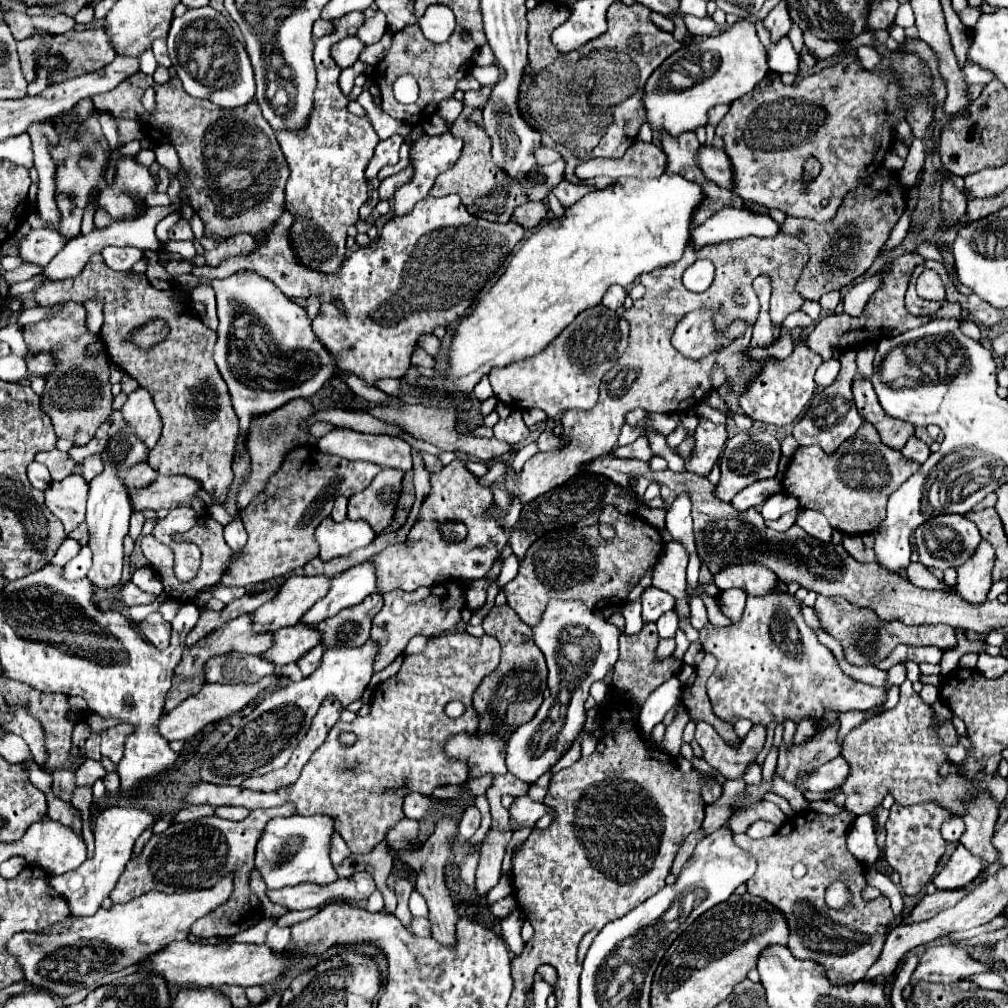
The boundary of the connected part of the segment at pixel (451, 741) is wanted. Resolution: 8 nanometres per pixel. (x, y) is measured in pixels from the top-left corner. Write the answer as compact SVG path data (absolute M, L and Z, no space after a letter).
M502 728L490 734L452 734L444 742L444 754L450 760L460 760L468 766L468 778L500 776L506 774L504 748L506 738L510 738L514 728Z

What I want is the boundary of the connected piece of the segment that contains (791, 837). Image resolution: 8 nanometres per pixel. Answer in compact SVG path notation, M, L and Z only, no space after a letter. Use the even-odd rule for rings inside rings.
M806 808L794 818L788 818L770 838L750 840L748 834L734 834L734 842L758 860L758 870L750 878L748 892L782 910L790 926L788 950L798 960L812 960L824 966L824 972L834 986L854 984L866 976L866 970L882 952L886 926L894 920L894 912L886 898L876 898L870 902L862 898L862 888L866 886L864 866L846 850L846 832L852 822L854 816L846 810L836 816L824 816L812 808ZM796 862L802 862L808 868L806 876L800 880L792 876ZM836 880L844 882L854 894L852 906L838 910L838 918L834 918L834 910L824 902L826 888Z

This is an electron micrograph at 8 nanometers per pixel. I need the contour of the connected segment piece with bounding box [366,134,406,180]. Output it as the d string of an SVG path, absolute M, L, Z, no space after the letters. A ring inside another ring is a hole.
M398 134L390 136L386 140L380 140L378 146L374 148L374 156L372 156L370 164L366 166L366 178L372 180L372 178L376 178L376 174L380 172L380 168L394 166L398 162L398 150L400 150L400 146L404 142L406 142L406 138L402 138Z

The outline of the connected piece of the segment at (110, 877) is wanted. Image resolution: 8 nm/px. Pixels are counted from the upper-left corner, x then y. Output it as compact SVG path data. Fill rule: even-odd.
M108 808L108 812L100 812L98 820L96 820L96 852L94 858L86 860L80 868L76 868L74 872L68 872L64 876L50 876L50 886L68 898L68 902L72 906L80 906L80 914L72 912L70 916L90 916L94 914L94 910L100 908L102 900L108 898L110 890L116 886L118 876L124 872L126 862L130 860L132 848L136 838L142 834L142 830L150 828L154 824L154 814L148 814L144 808Z

